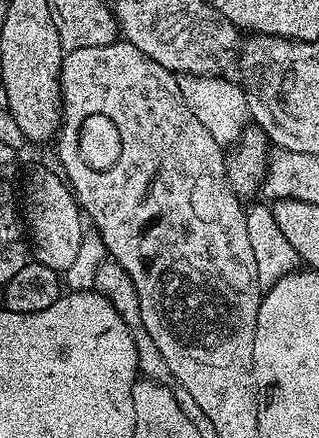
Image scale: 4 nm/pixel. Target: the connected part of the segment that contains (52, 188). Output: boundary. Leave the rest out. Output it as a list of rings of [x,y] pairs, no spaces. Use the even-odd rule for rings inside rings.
[[[38,169],[31,175],[30,182],[26,185],[26,193],[24,189],[24,221],[28,226],[33,256],[44,267],[64,271],[72,267],[76,254],[80,251],[84,214],[73,189],[55,173],[50,169]]]

